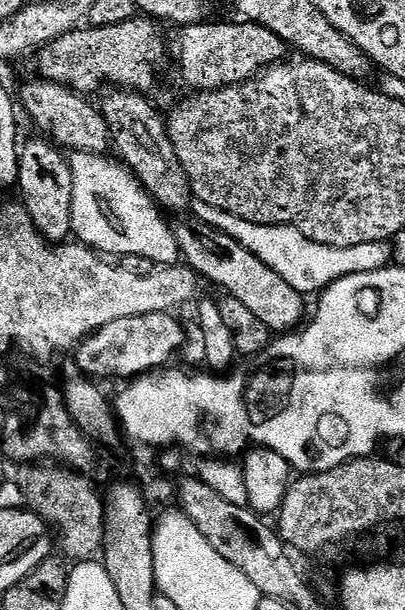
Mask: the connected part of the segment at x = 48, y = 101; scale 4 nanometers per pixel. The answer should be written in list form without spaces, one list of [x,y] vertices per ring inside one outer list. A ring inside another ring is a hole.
[[[32,79],[21,89],[21,101],[25,104],[25,113],[58,146],[75,153],[108,154],[111,138],[105,117],[88,96],[76,93],[65,85],[44,79]]]

